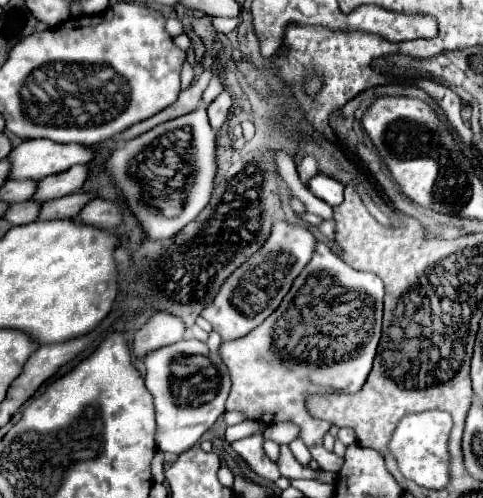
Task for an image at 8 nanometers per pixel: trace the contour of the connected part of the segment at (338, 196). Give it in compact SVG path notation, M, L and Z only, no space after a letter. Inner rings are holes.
M314 175L310 179L310 187L308 187L318 199L330 203L332 207L336 207L338 203L342 203L342 193L344 193L344 185L334 181L332 177L326 175Z

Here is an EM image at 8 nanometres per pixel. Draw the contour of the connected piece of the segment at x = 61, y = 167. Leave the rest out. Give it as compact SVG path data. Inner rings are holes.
M26 139L10 151L8 179L42 181L48 175L62 173L74 165L88 163L92 151L82 145L62 145L50 139Z

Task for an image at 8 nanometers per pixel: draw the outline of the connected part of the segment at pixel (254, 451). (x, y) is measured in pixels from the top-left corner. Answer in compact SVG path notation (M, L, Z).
M256 433L252 437L246 437L246 439L240 439L240 441L234 441L232 443L232 449L246 461L246 465L258 475L262 477L264 481L278 481L280 479L280 471L278 471L278 465L274 461L270 461L262 449L262 435Z

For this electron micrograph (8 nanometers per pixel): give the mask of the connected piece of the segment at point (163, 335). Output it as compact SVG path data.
M158 311L134 333L134 355L144 357L148 351L172 345L184 337L184 331L182 319Z

